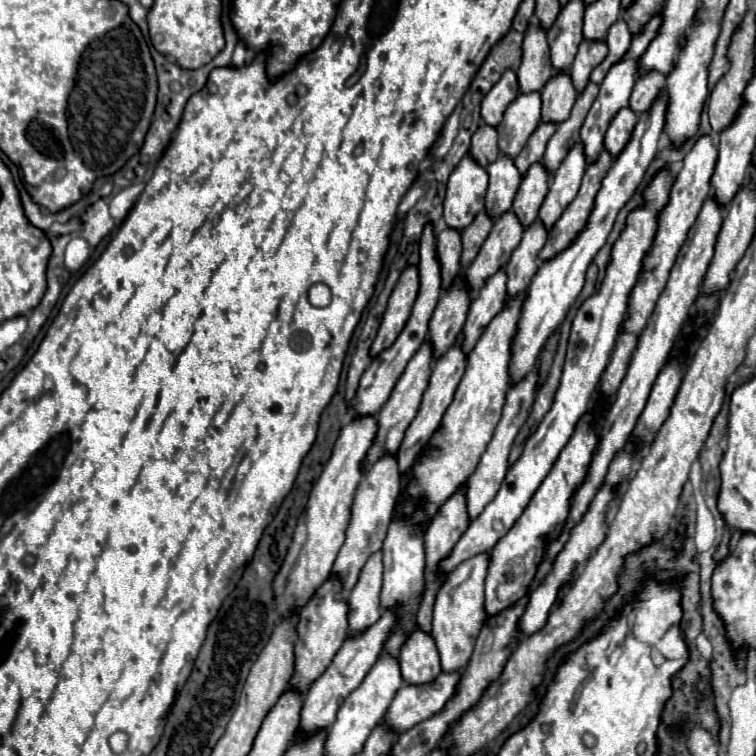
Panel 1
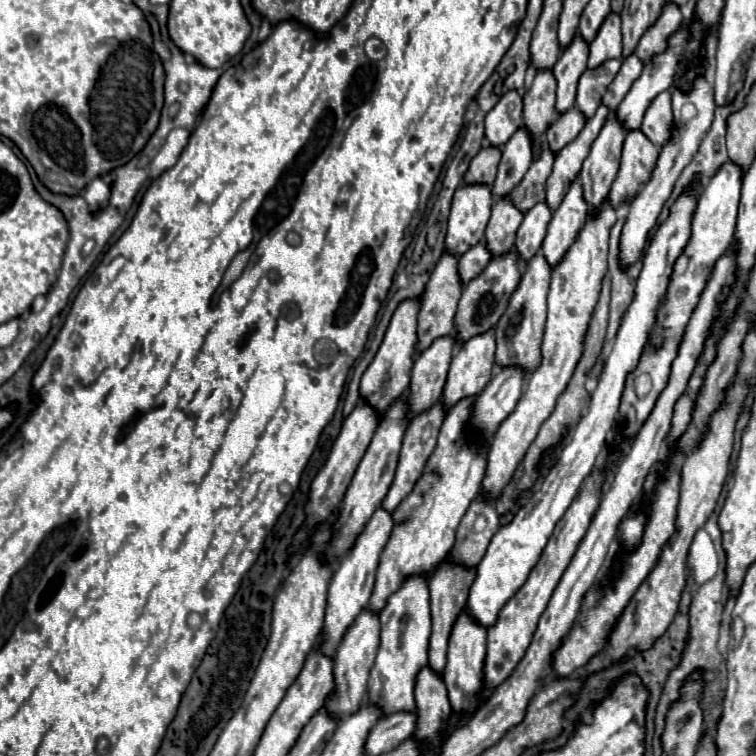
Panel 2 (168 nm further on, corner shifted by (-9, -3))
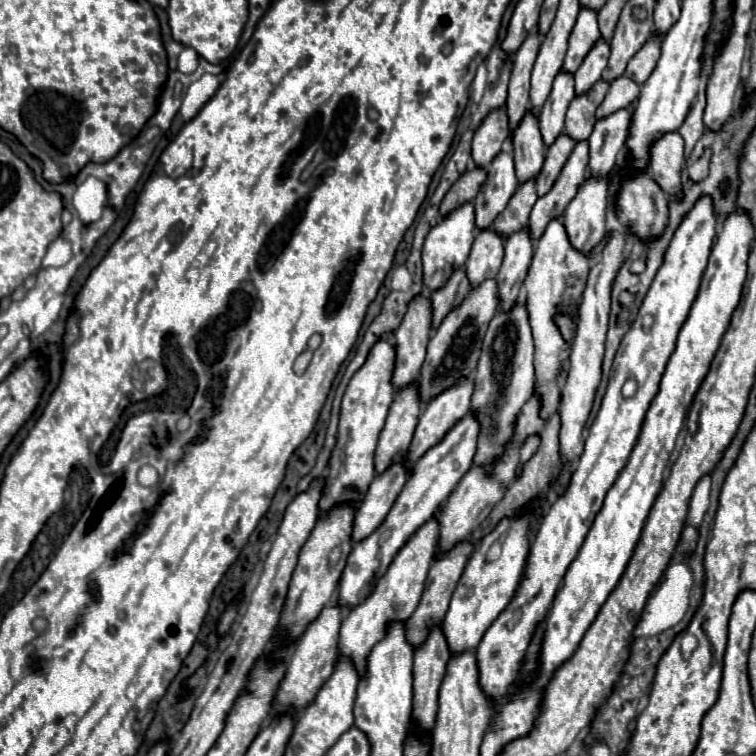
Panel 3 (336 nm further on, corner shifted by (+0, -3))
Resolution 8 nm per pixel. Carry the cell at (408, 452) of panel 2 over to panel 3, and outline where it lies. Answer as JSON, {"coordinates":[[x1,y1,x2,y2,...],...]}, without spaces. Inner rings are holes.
{"coordinates":[[398,463,398,467,390,467,386,475,374,477,374,483,366,491,368,493,366,499,362,501,354,517,354,531,352,531,354,541,366,539,378,529,378,525,386,519,390,507,394,505,396,497,400,495,406,479,408,473,402,463]]}

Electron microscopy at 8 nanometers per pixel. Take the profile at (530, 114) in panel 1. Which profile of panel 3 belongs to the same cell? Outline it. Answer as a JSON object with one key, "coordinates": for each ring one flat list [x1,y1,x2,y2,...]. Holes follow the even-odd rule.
{"coordinates":[[500,153,490,167,486,167,486,183,474,199,476,229,490,229,498,213,504,211,506,203,518,187,514,173,514,159,510,153]]}

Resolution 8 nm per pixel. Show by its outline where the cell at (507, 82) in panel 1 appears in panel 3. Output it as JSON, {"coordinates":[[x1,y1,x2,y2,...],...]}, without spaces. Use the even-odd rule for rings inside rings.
{"coordinates":[[504,109,492,111,478,127,472,141,472,159,476,167,486,167,502,151,502,143,508,139,508,115]]}

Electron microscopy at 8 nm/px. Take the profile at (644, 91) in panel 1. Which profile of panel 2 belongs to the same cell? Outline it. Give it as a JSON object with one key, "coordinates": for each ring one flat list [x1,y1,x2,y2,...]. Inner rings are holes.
{"coordinates":[[663,91,659,93,649,109,645,111,641,131,655,143,663,145,663,139,667,139,667,131,671,131,671,93]]}

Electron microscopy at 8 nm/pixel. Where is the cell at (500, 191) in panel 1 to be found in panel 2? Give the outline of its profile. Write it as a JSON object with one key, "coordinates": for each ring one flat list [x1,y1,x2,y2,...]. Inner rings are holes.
{"coordinates":[[503,195,495,199,491,219,487,223,485,241,491,255,501,255,515,245,515,233,523,221,523,213,513,203,511,195]]}

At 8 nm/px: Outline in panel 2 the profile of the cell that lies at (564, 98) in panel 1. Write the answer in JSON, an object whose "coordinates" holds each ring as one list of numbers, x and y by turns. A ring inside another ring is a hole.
{"coordinates":[[571,107,565,113,559,113,555,123,551,123,545,133,551,147,559,151,559,147,565,147,571,139,575,139,575,135,579,133,579,127,583,127,583,119,585,115,577,107]]}

